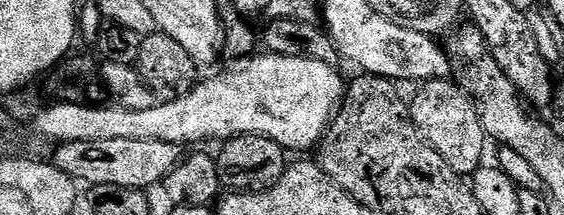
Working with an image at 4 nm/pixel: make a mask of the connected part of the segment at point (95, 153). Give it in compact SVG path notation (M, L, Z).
M103 138L99 142L71 142L70 144L58 144L55 151L57 153L51 156L52 163L57 165L59 170L63 170L69 176L72 176L74 181L80 182L82 185L89 184L88 186L127 186L128 188L139 188L142 190L150 190L160 185L171 174L171 170L175 170L175 166L180 164L183 159L183 148L179 144L168 144L167 142L142 142L133 140L131 138Z

